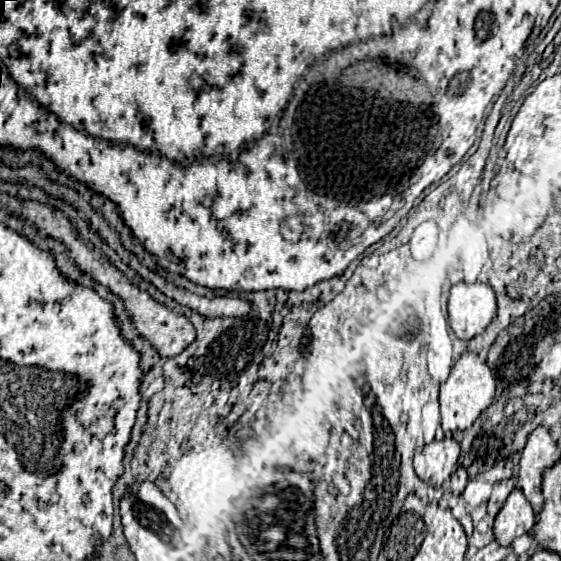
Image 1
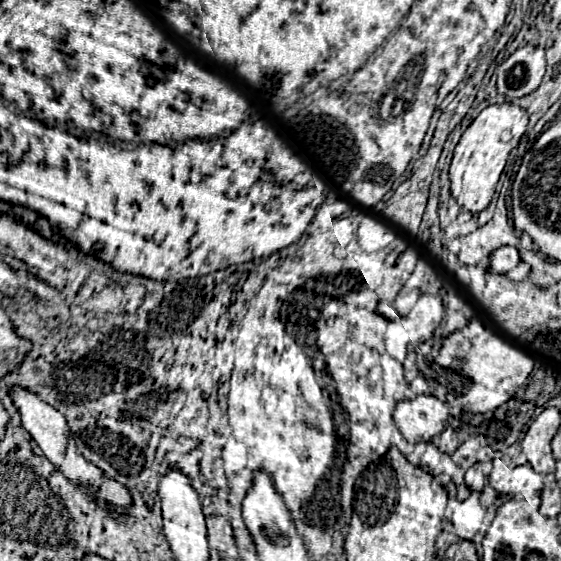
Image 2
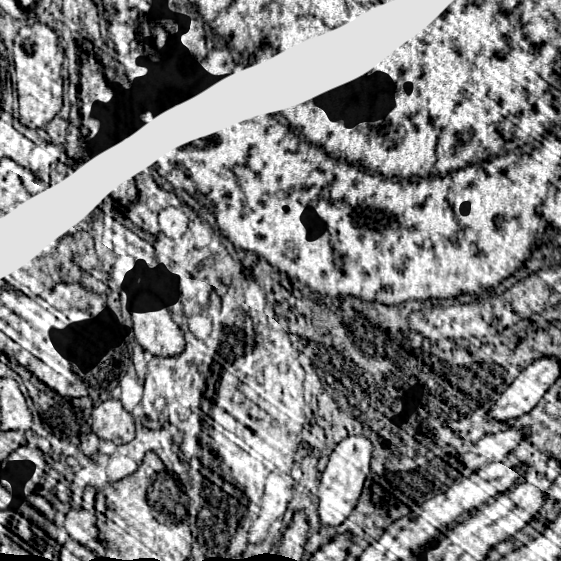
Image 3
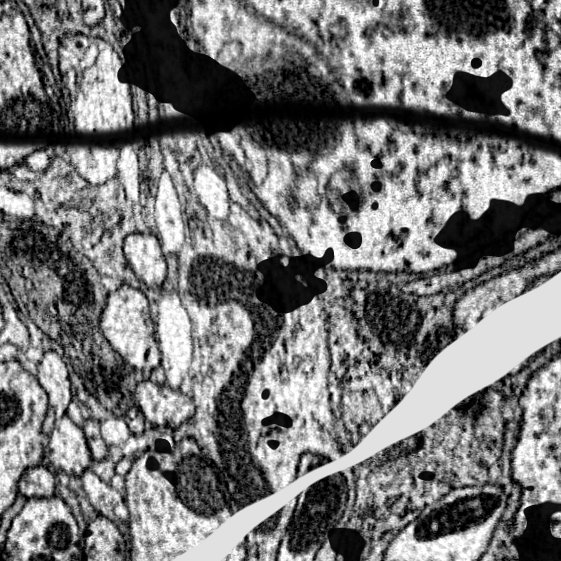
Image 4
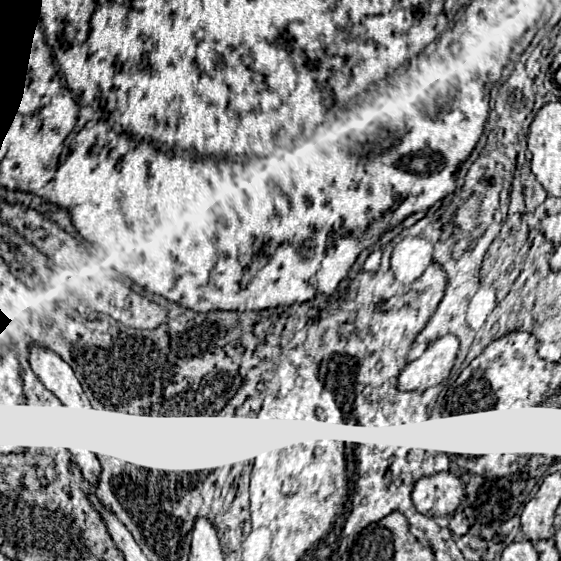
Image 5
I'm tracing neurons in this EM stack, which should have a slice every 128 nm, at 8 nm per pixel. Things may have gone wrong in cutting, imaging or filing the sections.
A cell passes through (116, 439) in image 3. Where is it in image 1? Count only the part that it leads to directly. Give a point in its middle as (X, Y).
(439, 460)

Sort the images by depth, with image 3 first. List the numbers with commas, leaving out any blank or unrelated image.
3, 5, 2, 4, 1

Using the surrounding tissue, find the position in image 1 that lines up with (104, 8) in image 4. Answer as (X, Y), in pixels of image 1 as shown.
(560, 53)

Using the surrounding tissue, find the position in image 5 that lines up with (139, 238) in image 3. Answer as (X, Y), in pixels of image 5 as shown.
(441, 285)

